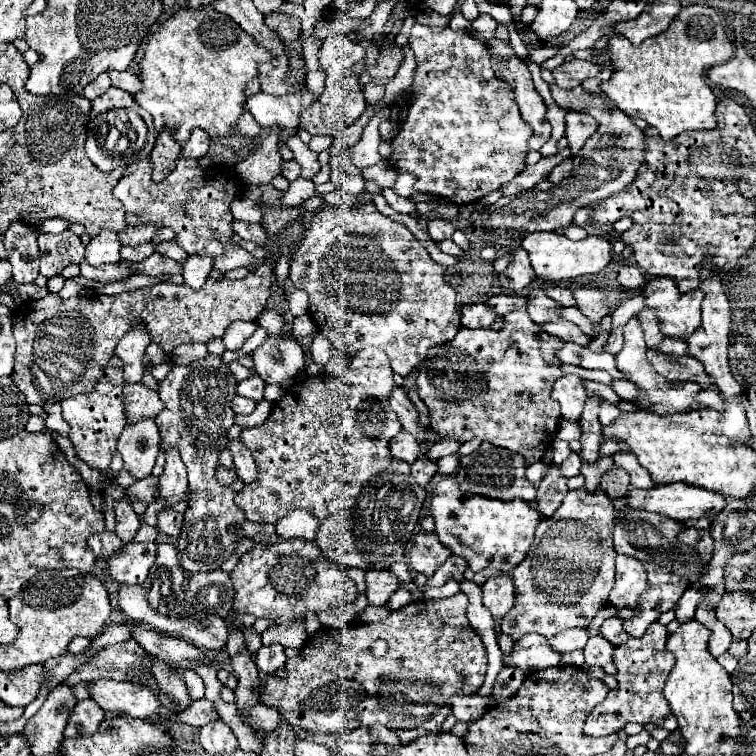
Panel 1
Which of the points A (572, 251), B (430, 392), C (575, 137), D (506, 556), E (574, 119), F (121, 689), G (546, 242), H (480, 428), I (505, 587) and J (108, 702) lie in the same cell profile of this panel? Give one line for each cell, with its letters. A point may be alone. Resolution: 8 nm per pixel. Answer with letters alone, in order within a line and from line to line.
A G
B H
C E
D
F J
I

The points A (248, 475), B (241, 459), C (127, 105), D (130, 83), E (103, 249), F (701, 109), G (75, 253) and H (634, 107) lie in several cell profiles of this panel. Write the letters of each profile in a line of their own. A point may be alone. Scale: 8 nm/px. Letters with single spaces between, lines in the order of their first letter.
A B
C
D
E
F H
G

